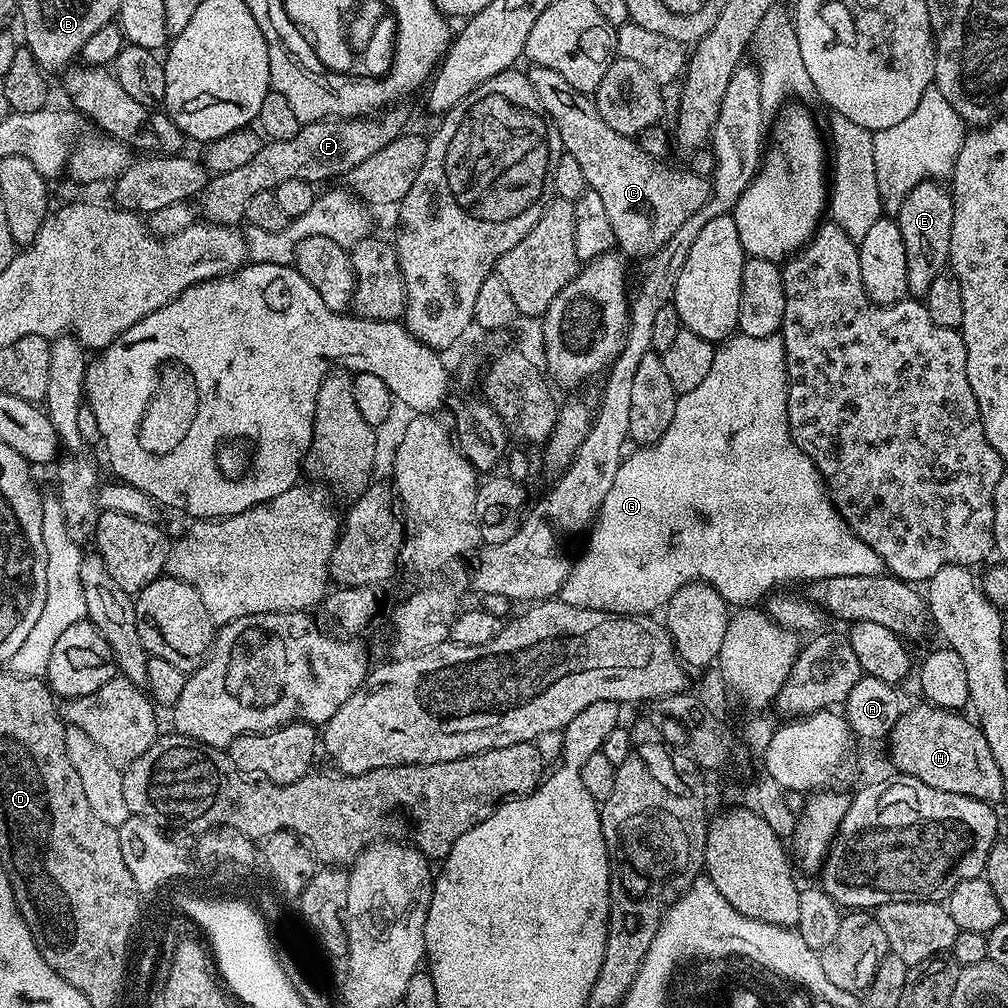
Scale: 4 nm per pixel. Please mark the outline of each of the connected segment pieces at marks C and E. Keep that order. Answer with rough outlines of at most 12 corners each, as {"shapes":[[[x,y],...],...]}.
{"shapes":[[[541,64],[526,75],[602,197],[616,248],[655,256],[708,201]],[[924,180],[894,219],[906,242],[908,296],[949,267],[954,202]]]}

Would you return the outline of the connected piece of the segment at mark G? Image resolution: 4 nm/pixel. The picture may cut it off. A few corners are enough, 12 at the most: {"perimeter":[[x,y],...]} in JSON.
{"perimeter":[[736,334],[618,478],[559,599],[656,614],[879,576]]}

